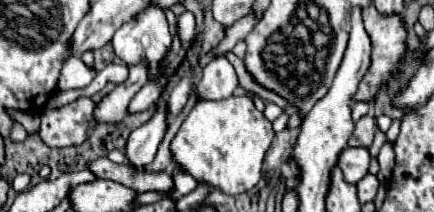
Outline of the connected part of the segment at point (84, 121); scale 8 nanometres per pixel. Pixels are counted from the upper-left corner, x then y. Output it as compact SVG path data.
M77 98L67 106L43 110L39 136L47 146L83 144L95 128L93 106L97 106L97 102L91 98Z

